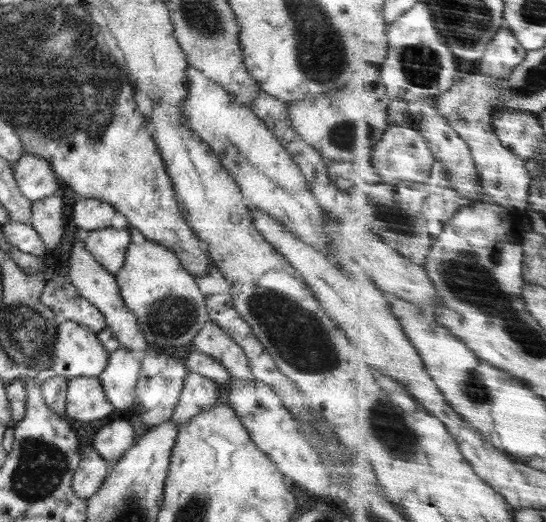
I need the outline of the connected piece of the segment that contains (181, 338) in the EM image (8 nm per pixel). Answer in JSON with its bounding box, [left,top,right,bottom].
[115,240,209,349]

